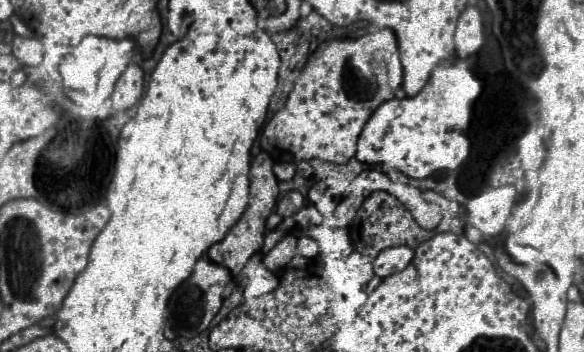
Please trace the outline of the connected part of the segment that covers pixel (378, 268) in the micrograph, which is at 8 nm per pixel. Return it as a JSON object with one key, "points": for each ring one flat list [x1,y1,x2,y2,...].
{"points":[[390,247,378,253,372,267,374,267,374,273,384,279,392,273,402,271,412,261,412,257,414,257,414,251,410,247]]}

